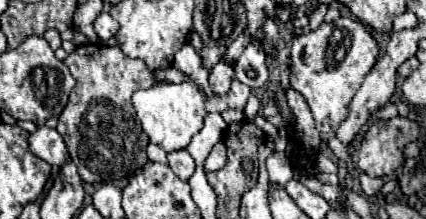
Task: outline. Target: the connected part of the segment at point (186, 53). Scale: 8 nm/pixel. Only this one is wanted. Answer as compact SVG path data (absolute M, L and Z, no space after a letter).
M186 43L186 45L176 53L174 67L180 69L182 73L190 75L192 81L206 93L206 97L212 97L212 95L214 95L212 89L210 89L210 85L208 85L208 71L204 69L202 59L198 57L196 49L194 49L190 43Z

